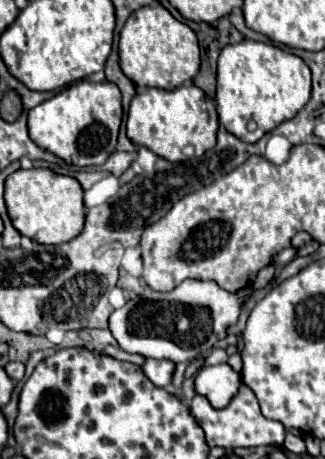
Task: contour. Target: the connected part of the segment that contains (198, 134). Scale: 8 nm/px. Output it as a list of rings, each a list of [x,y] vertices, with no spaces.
[[[183,84],[175,90],[143,88],[131,100],[127,118],[127,136],[133,144],[145,146],[169,162],[185,162],[200,157],[217,142],[219,118],[215,102],[195,84]]]

